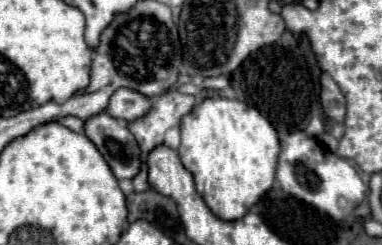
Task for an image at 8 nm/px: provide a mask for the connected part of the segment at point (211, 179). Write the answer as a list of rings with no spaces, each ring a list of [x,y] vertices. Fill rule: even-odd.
[[[207,98],[181,120],[181,162],[193,174],[197,192],[209,210],[223,220],[243,218],[273,186],[279,150],[277,130],[271,122],[239,100]]]

